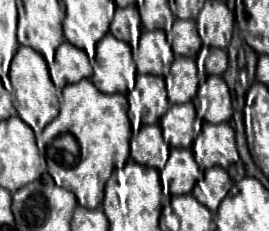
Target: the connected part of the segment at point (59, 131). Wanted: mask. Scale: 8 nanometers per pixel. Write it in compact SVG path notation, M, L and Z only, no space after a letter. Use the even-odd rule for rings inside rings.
M91 80L67 84L60 100L59 116L47 124L43 136L57 136L47 146L47 170L55 184L71 190L85 208L97 208L111 172L123 168L129 159L131 122L123 94L103 94Z

